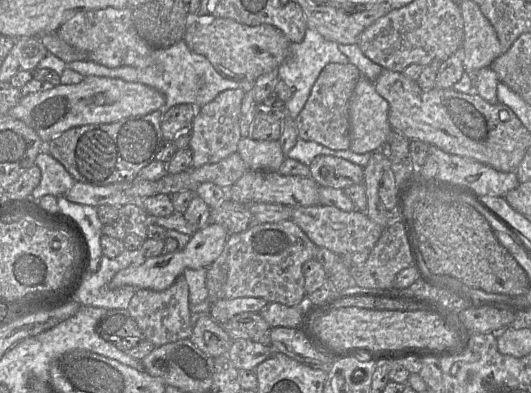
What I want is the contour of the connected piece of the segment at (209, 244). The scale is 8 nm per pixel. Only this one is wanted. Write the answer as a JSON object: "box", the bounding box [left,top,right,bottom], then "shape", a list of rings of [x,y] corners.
{"box":[110,222,229,291],"shape":[[[210,222],[204,228],[197,230],[184,249],[147,258],[142,265],[131,265],[117,272],[110,281],[111,288],[133,286],[136,289],[162,291],[169,288],[186,269],[208,268],[221,255],[229,237],[228,231],[221,225]]]}

